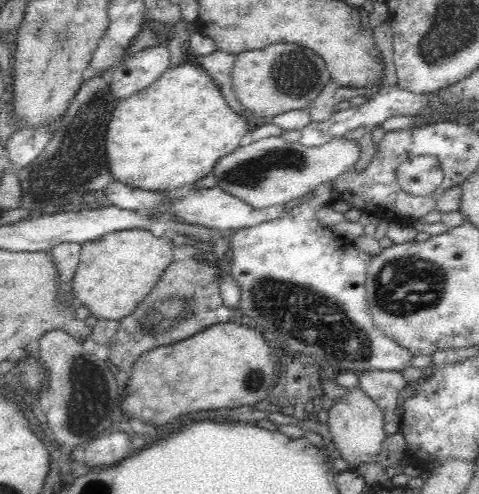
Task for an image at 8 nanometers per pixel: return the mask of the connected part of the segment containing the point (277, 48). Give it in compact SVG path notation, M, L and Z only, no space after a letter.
M274 43L235 54L231 83L235 96L252 119L269 119L312 103L331 82L327 64L311 48L294 43Z

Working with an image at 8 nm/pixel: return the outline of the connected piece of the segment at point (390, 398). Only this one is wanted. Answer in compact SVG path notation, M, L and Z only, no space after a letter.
M366 370L357 372L359 388L378 405L384 419L386 435L400 433L404 409L398 406L398 392L405 387L398 371Z

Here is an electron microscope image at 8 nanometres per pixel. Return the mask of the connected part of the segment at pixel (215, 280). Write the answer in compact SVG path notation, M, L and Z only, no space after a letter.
M194 259L172 261L137 310L120 320L119 330L108 345L110 353L107 361L114 369L130 373L141 354L176 340L185 340L217 324L219 321L215 313L223 306L223 300L218 285L220 277L214 272L213 264L200 265Z

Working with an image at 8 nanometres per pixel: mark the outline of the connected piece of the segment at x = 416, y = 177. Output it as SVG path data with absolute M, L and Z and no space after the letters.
M418 155L403 160L396 175L400 186L416 197L434 192L444 178L439 160L432 155Z

